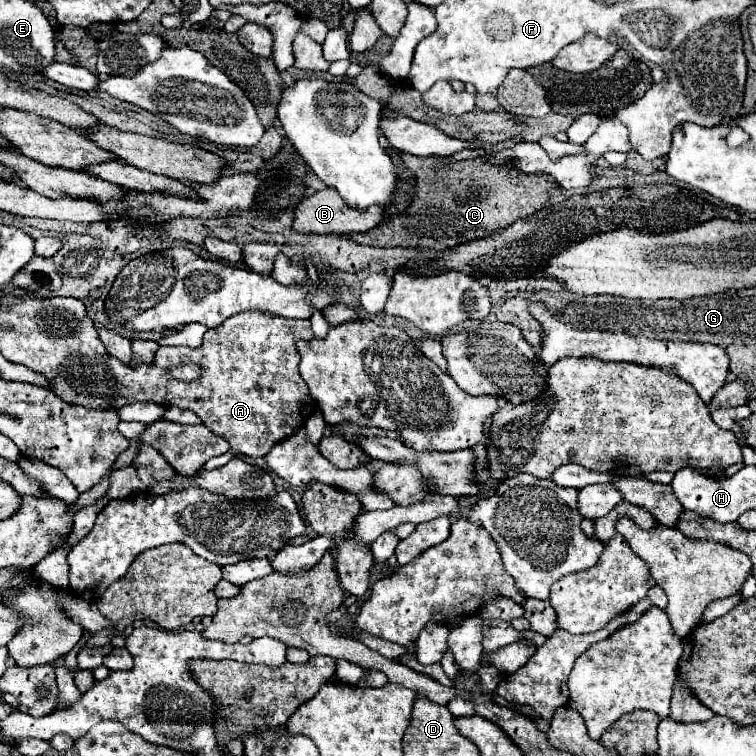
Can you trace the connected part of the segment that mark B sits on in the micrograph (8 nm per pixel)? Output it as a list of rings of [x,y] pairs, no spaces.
[[[330,187],[324,191],[318,191],[310,197],[306,197],[296,209],[294,209],[294,225],[292,229],[304,235],[348,235],[348,233],[366,233],[372,227],[376,227],[384,217],[382,207],[370,207],[370,209],[350,209],[346,203],[338,197],[338,193]]]

